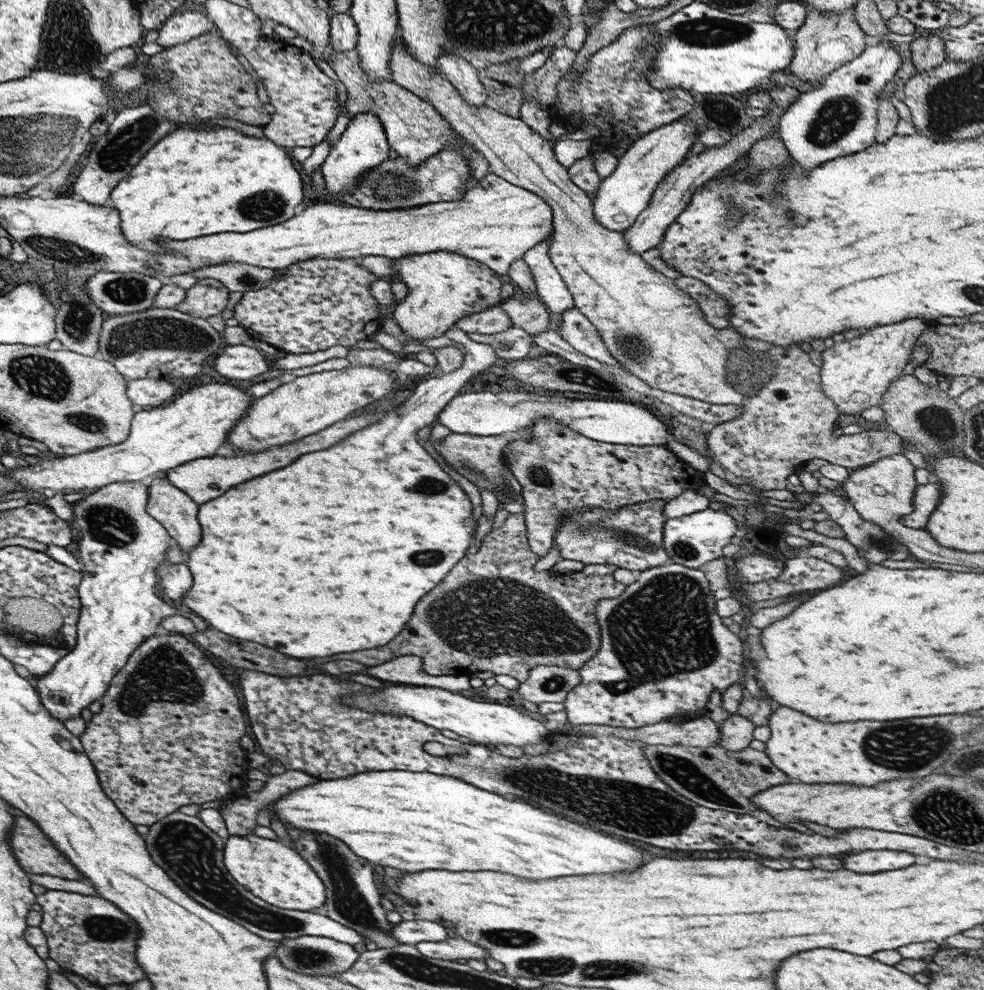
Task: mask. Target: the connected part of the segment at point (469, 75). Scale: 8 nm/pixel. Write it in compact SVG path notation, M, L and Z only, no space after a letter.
M446 53L437 56L436 63L443 78L457 90L459 96L469 106L484 105L485 91L478 81L478 70L473 68L469 62L465 62L465 58Z

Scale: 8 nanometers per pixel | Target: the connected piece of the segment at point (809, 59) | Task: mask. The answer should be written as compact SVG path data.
M805 2L802 4L805 6L805 18L801 27L793 32L794 50L787 71L799 82L805 82L809 86L813 80L824 77L835 68L855 59L866 46L865 35L855 22L853 8L833 14L833 12L817 12L813 10L813 6L807 6Z

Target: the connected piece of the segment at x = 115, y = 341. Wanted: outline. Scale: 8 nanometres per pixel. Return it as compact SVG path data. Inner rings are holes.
M151 308L105 317L97 342L97 355L109 362L127 382L139 378L195 378L224 348L220 332L213 330L205 319L174 308Z

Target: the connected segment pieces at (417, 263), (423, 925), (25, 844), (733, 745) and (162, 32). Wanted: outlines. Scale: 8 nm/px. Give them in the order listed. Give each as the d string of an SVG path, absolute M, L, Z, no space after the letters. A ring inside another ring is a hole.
M437 250L393 258L389 265L391 275L387 279L403 281L407 285L407 294L388 311L405 338L429 340L443 336L459 318L501 304L498 275L473 258L465 258L449 250Z
M413 919L408 921L401 921L398 924L395 924L392 926L391 933L388 932L388 934L392 934L392 936L399 941L399 944L403 943L406 945L414 945L417 944L417 942L441 942L443 940L446 940L447 937L447 927L449 929L452 929L452 926L447 926L445 923L441 922L428 922L427 920L419 920L419 919Z
M15 818L15 828L11 832L11 846L19 867L28 875L83 880L77 868L27 818Z
M729 715L727 719L718 723L718 726L719 737L717 737L715 744L721 746L723 750L743 750L754 739L752 737L754 724L743 716Z
M179 8L157 28L159 36L157 36L156 43L162 48L175 46L192 40L203 32L207 33L209 29L213 29L220 36L204 12L183 11Z

